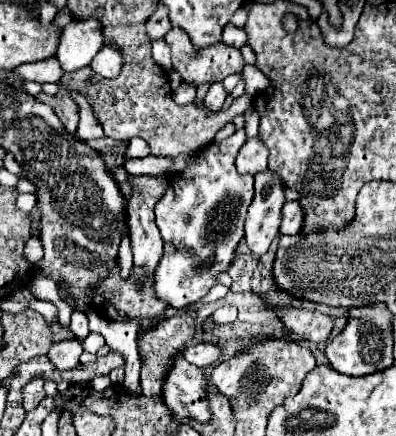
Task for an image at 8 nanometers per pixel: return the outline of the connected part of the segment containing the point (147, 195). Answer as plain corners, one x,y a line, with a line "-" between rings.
130,176
134,184
134,194
128,202
128,230
132,238
132,252
134,252
134,264
146,266
148,270
156,270
160,258
164,256
164,240
160,238
160,230
154,222
154,206
162,198
166,180
156,176

